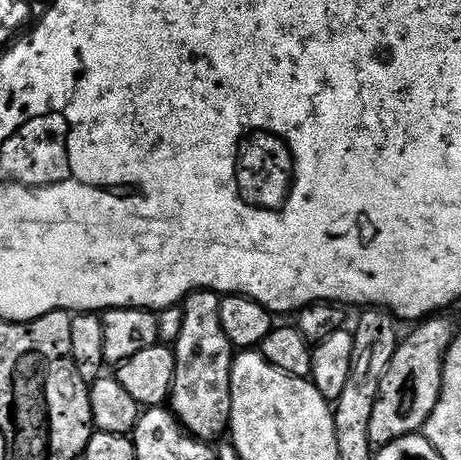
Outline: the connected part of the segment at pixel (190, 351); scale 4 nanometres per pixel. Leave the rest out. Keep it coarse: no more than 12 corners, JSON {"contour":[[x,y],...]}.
{"contour":[[191,292],[169,407],[218,440],[231,421],[233,348],[216,292]]}

